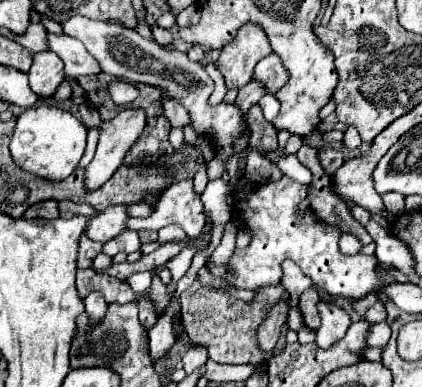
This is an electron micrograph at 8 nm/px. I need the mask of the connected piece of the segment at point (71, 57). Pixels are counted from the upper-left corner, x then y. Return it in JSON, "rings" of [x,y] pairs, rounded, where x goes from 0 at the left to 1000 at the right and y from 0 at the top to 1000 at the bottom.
{"rings":[[[114,88],[114,119],[123,134],[133,134],[147,150],[147,160],[156,165],[156,196],[171,207],[185,196],[218,196],[242,186],[223,145],[204,134],[190,103],[175,103],[156,88],[142,88],[142,93]]]}

